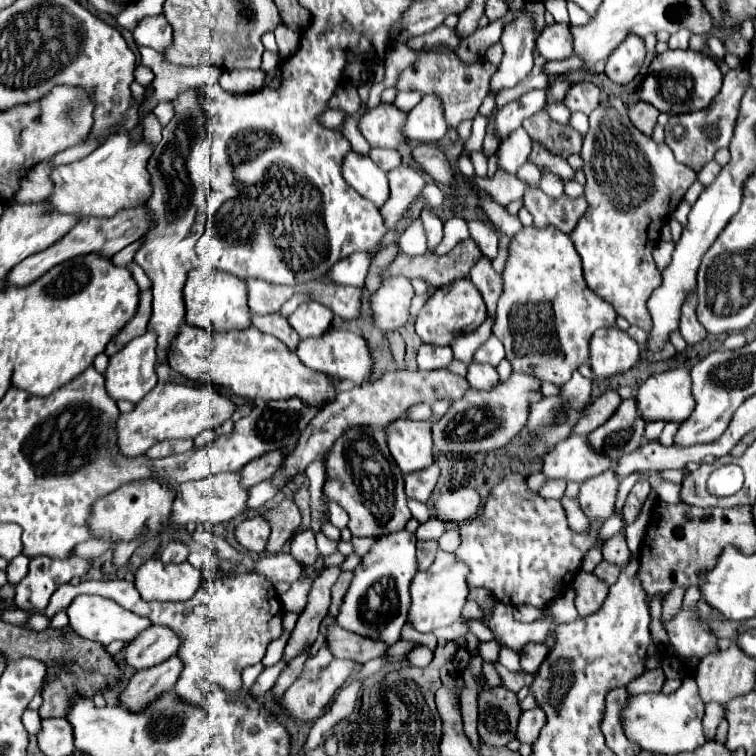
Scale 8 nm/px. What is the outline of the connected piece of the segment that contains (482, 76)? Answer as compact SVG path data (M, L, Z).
M424 52L420 60L412 66L408 66L396 84L398 90L420 90L422 94L438 94L444 100L444 116L448 126L458 128L460 122L464 120L474 120L478 114L478 108L486 94L490 92L490 78L496 74L496 66L490 64L488 60L480 60L476 64L462 64L454 52L450 54L434 54L434 52Z

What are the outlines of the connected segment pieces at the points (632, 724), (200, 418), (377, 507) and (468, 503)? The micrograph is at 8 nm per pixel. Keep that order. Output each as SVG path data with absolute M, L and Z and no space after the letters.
M678 688L674 694L638 694L630 696L620 712L626 736L642 750L654 754L680 754L696 750L706 742L702 732L704 704L698 696L698 688Z
M158 382L152 394L148 394L136 408L128 414L120 414L116 432L118 432L118 448L124 456L144 454L150 446L168 440L168 438L196 438L202 430L218 428L228 418L232 418L236 404L218 392L218 388L200 384L172 384Z
M356 426L334 442L332 450L326 454L324 492L348 512L352 536L378 538L380 534L402 530L412 516L406 506L404 474L388 452L384 428Z
M458 488L446 494L440 494L436 498L436 508L440 510L440 520L452 520L454 524L460 524L468 518L474 518L480 514L482 498L474 488Z

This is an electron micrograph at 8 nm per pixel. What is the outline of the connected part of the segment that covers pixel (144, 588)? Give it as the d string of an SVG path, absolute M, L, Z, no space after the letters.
M154 558L136 572L136 590L146 602L184 602L200 588L202 574L188 562L162 564Z

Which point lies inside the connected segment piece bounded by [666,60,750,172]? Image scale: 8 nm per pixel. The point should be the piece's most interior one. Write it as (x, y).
(694, 137)

